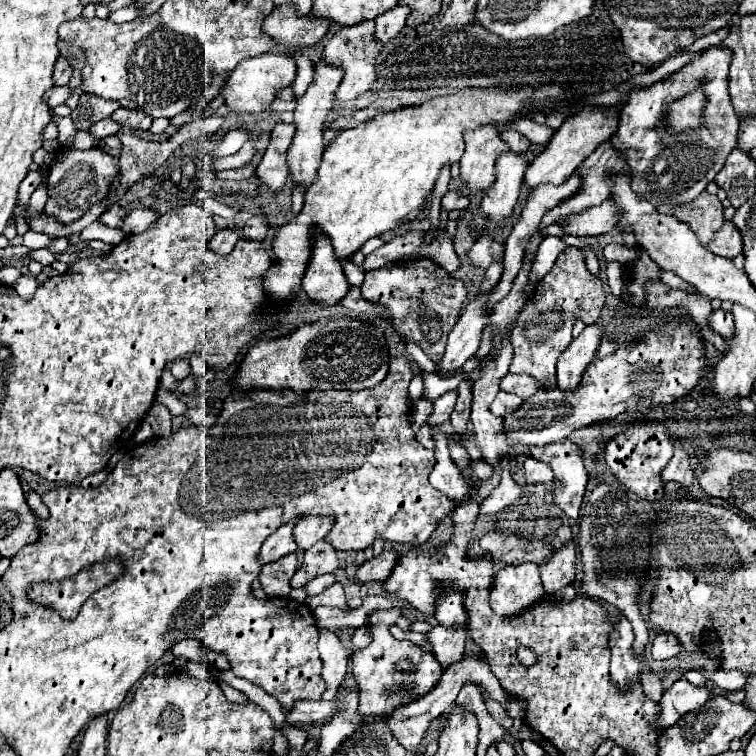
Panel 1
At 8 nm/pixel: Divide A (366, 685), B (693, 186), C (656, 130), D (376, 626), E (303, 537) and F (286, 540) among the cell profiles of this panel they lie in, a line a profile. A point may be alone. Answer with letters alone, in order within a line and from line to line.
A D
B C
E
F

